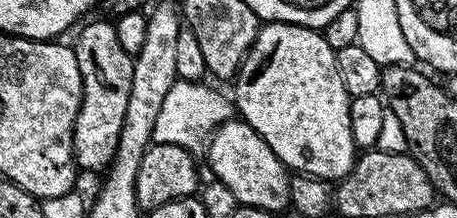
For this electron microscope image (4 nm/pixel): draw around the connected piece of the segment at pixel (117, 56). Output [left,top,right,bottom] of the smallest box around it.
[72,21,134,171]

